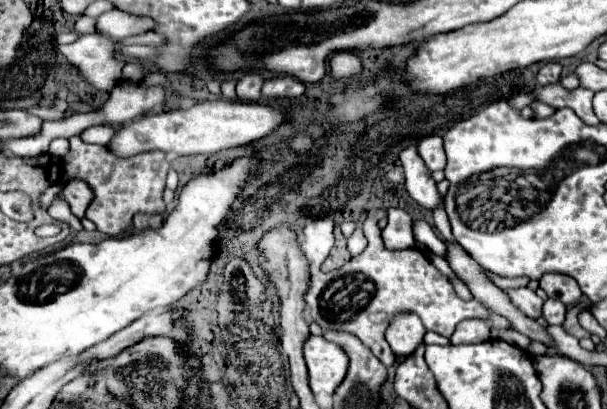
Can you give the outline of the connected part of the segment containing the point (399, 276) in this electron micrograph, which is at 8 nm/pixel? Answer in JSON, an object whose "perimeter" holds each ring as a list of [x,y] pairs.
{"perimeter":[[[372,210],[362,224],[368,246],[362,254],[348,260],[342,268],[332,272],[322,272],[320,266],[328,258],[334,245],[334,222],[331,218],[309,220],[304,226],[300,250],[308,260],[310,284],[304,294],[308,308],[312,308],[312,320],[320,324],[322,330],[344,330],[358,336],[372,354],[384,364],[394,362],[392,348],[384,340],[384,330],[390,318],[402,310],[416,312],[422,324],[432,332],[442,336],[452,336],[456,324],[466,318],[486,318],[488,312],[478,304],[478,300],[464,302],[456,296],[452,284],[434,268],[434,264],[416,248],[388,250],[382,242],[378,218],[386,216],[386,210]]]}

